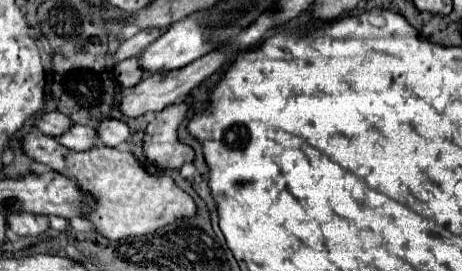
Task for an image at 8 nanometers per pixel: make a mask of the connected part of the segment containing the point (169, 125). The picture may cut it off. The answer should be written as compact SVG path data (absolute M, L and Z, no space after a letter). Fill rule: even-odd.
M176 103L170 105L166 109L162 109L154 121L148 123L146 127L146 135L144 135L144 153L146 157L156 163L162 169L180 169L184 165L184 161L192 161L194 159L194 149L190 145L184 145L182 141L178 141L178 127L180 123L186 119L188 113L188 103Z

